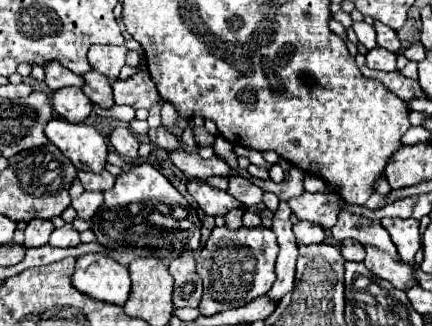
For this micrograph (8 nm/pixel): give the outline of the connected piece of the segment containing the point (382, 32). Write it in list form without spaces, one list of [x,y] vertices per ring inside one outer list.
[[[378,21],[374,23],[374,29],[376,29],[376,35],[378,35],[378,45],[380,47],[384,47],[392,53],[396,53],[400,49],[400,39],[398,39],[394,29],[390,29],[390,27],[386,27],[384,23],[378,23]]]

